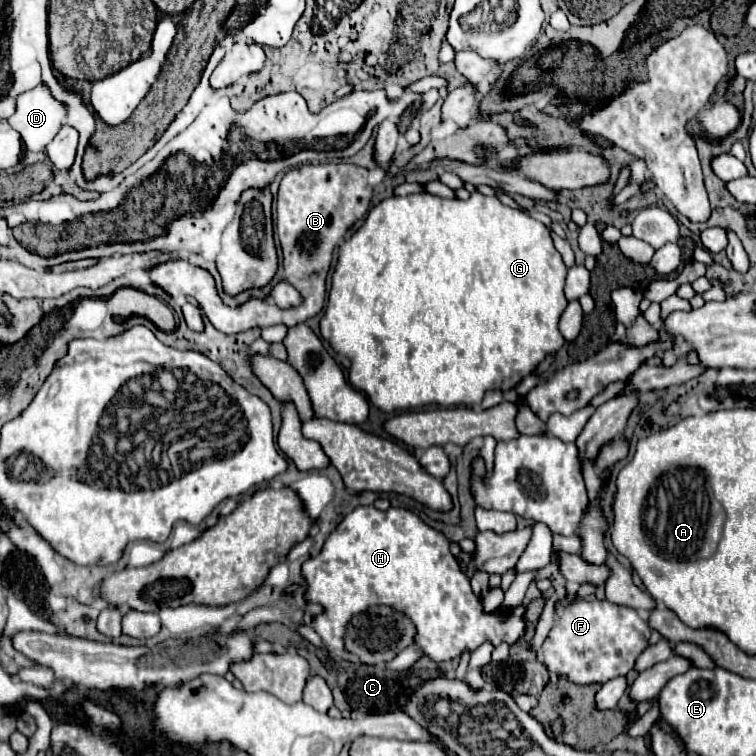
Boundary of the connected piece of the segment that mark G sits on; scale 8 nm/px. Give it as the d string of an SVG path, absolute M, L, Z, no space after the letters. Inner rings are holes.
M428 192L410 194L404 198L392 196L382 200L378 206L374 206L368 212L364 224L340 246L340 258L332 278L328 304L320 320L320 332L322 338L338 354L350 358L352 362L348 374L350 384L362 394L366 394L368 400L384 412L412 410L428 404L478 406L482 402L484 392L488 390L504 392L516 388L524 376L534 372L534 368L546 358L546 354L562 348L564 338L558 330L558 322L568 304L564 298L564 280L566 280L566 266L562 262L562 256L552 244L548 228L524 212L504 206L498 198L490 198L480 192L474 192L468 200L458 200L458 198L448 200L448 198L432 196Z

